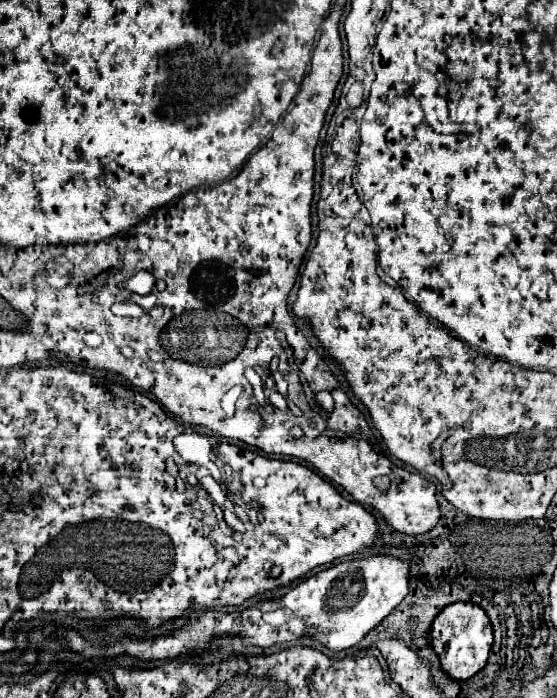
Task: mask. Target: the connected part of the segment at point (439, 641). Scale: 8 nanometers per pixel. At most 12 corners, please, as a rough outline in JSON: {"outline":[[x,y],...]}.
{"outline":[[450,604],[430,634],[442,670],[466,680],[494,634],[478,604]]}

